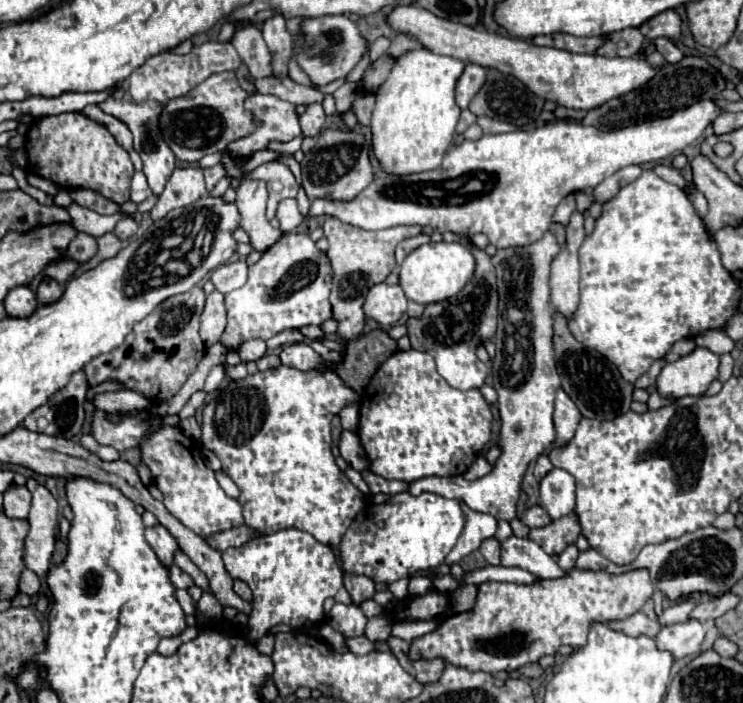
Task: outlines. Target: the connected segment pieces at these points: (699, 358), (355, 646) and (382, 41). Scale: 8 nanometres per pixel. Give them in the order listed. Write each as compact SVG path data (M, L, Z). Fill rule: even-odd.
M694 349L674 363L666 363L658 375L656 387L662 397L680 399L686 395L704 395L708 385L718 377L720 357L708 349Z
M364 635L362 637L356 637L356 639L346 639L346 643L348 643L350 651L356 653L356 655L366 655L366 653L374 651L374 641L370 641Z
M378 37L378 39L370 45L370 61L374 63L376 59L380 59L380 57L386 53L388 45L390 45L390 39L386 39L386 37Z

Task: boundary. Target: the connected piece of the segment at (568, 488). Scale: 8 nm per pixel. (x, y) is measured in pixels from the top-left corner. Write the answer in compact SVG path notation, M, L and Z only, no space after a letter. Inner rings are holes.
M552 469L540 481L540 505L556 521L576 507L576 479L564 469Z

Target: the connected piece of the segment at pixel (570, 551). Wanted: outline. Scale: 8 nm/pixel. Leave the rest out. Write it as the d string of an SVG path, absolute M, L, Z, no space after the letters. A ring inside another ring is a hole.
M572 543L572 545L568 545L560 555L558 555L558 565L562 567L562 569L572 569L574 565L576 565L576 557L578 557L578 547Z

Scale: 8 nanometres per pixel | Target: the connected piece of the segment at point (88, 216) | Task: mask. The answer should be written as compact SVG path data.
M72 203L70 207L66 207L66 211L70 213L72 217L72 225L82 231L82 233L88 233L92 237L102 237L104 233L112 231L116 221L122 219L124 215L98 215L86 207L80 207L76 203Z

